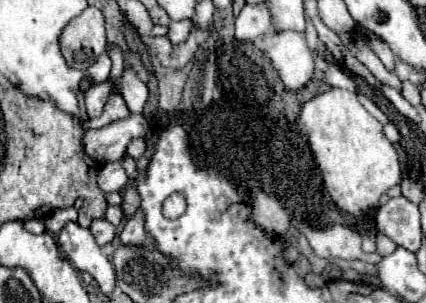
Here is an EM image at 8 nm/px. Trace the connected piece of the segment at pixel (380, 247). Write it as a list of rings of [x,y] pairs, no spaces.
[[[377,234],[376,244],[377,253],[380,253],[382,257],[390,255],[397,248],[397,245],[390,238],[382,234]]]

